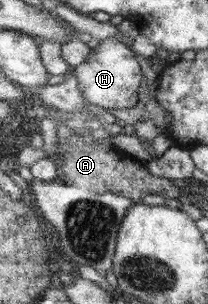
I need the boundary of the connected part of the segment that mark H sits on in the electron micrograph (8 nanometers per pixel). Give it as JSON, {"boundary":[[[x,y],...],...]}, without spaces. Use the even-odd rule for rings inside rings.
{"boundary":[[[117,38],[101,41],[93,48],[89,58],[72,68],[72,71],[79,77],[80,89],[86,102],[93,106],[110,111],[114,108],[133,108],[139,102],[143,70],[137,62],[137,53]]]}

